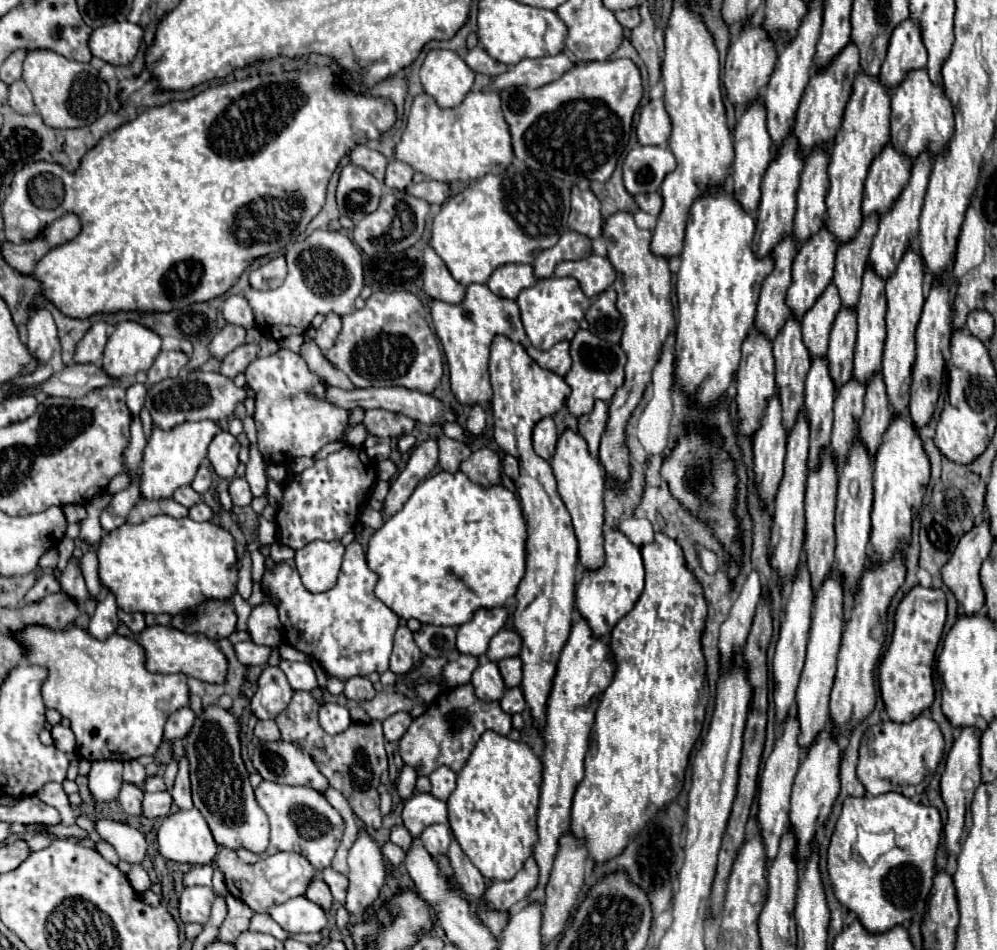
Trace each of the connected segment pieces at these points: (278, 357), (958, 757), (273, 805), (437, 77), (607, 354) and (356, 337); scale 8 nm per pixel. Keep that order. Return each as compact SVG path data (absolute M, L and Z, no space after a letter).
M279 349L271 357L257 357L245 369L245 377L247 385L257 393L253 419L259 435L259 453L267 463L313 457L323 445L337 441L347 427L349 411L317 399L317 395L323 395L325 383L293 351Z
M963 727L961 735L955 739L949 757L947 757L947 767L941 777L941 797L947 805L947 825L945 825L945 841L947 841L947 851L949 855L957 855L963 845L963 837L967 837L971 829L971 801L973 793L981 783L981 755L979 755L979 733L975 727Z
M261 781L261 785L255 789L255 799L269 817L271 841L269 841L267 851L261 855L241 849L239 859L243 863L251 865L259 859L275 855L277 851L295 851L303 855L319 873L331 865L331 859L341 843L345 823L341 815L331 807L331 803L325 799L323 793L311 787L291 787L291 785L279 785L273 781Z
M431 49L419 71L423 89L439 107L457 107L471 91L475 73L449 49Z
M579 329L579 333L575 333L575 337L571 339L571 359L573 359L573 365L565 375L565 381L571 387L571 395L567 397L567 407L571 415L581 417L591 413L595 399L611 401L617 387L623 385L623 377L625 377L623 367L627 359L621 345L599 339L591 331L583 331L583 329Z
M409 291L373 293L365 307L343 317L337 343L325 353L327 359L347 373L355 387L407 387L433 393L443 377L443 359L437 335L427 323L423 303Z

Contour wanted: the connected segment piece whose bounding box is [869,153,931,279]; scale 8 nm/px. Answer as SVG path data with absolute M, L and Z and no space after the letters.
M921 153L911 169L911 179L909 185L905 187L905 191L901 193L901 197L895 201L895 205L891 207L889 213L885 213L879 221L879 231L873 239L873 247L871 247L871 255L869 255L869 263L871 269L881 277L881 279L889 279L901 257L905 255L907 249L911 249L917 241L917 229L919 229L919 215L923 209L923 197L927 191L927 183L929 183L929 173L931 173L931 155L929 153Z

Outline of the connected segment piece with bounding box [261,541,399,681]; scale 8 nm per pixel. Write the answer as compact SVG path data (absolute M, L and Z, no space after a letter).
M357 541L345 547L339 581L325 593L309 593L303 587L297 569L287 563L275 563L273 569L265 569L261 581L269 597L279 599L277 611L287 643L319 661L329 677L337 677L341 681L367 677L371 673L381 675L389 669L389 655L395 629L399 627L399 617L375 597L375 583L377 575L367 567L365 551Z

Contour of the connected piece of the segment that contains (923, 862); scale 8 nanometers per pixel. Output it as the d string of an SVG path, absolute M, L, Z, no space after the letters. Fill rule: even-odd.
M867 793L859 799L847 797L827 855L835 897L849 911L855 911L863 927L871 933L883 933L895 925L901 925L905 919L909 921L915 915L925 913L925 903L935 877L935 853L939 847L941 831L943 821L937 807L915 803L901 793L883 793L877 797ZM857 827L867 833L893 831L895 849L877 857L873 865L865 865L863 859L853 853Z

